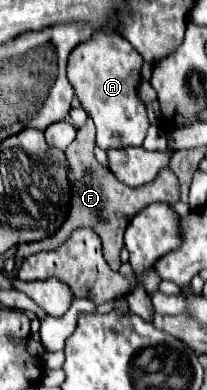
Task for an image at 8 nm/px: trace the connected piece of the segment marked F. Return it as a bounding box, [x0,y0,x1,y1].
[16,119,180,269]

